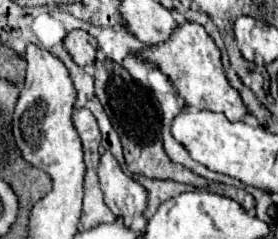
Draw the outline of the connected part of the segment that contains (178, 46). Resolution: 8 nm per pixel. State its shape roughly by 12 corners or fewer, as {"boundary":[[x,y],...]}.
{"boundary":[[180,24],[142,56],[188,106],[250,114],[200,24]]}

